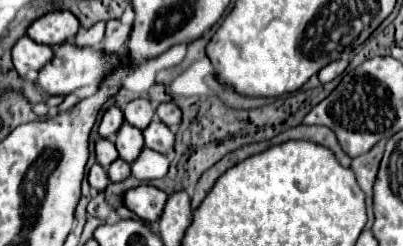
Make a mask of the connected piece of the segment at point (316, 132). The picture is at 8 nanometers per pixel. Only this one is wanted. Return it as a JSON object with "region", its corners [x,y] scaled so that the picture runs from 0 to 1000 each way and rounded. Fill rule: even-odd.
{"region":[[[744,504],[744,512],[734,512],[734,520],[720,520],[720,545],[700,545],[700,553],[690,553],[690,561],[680,561],[675,585],[700,577],[710,553],[715,553],[720,569],[769,569],[769,577],[799,585],[799,593],[819,602],[819,610],[834,626],[834,642],[844,642],[849,667],[868,675],[868,650],[873,650],[873,642],[868,642],[864,626],[854,626],[844,577],[834,569],[834,545],[829,545],[819,520],[804,520],[804,512],[754,512],[754,504]]]}

